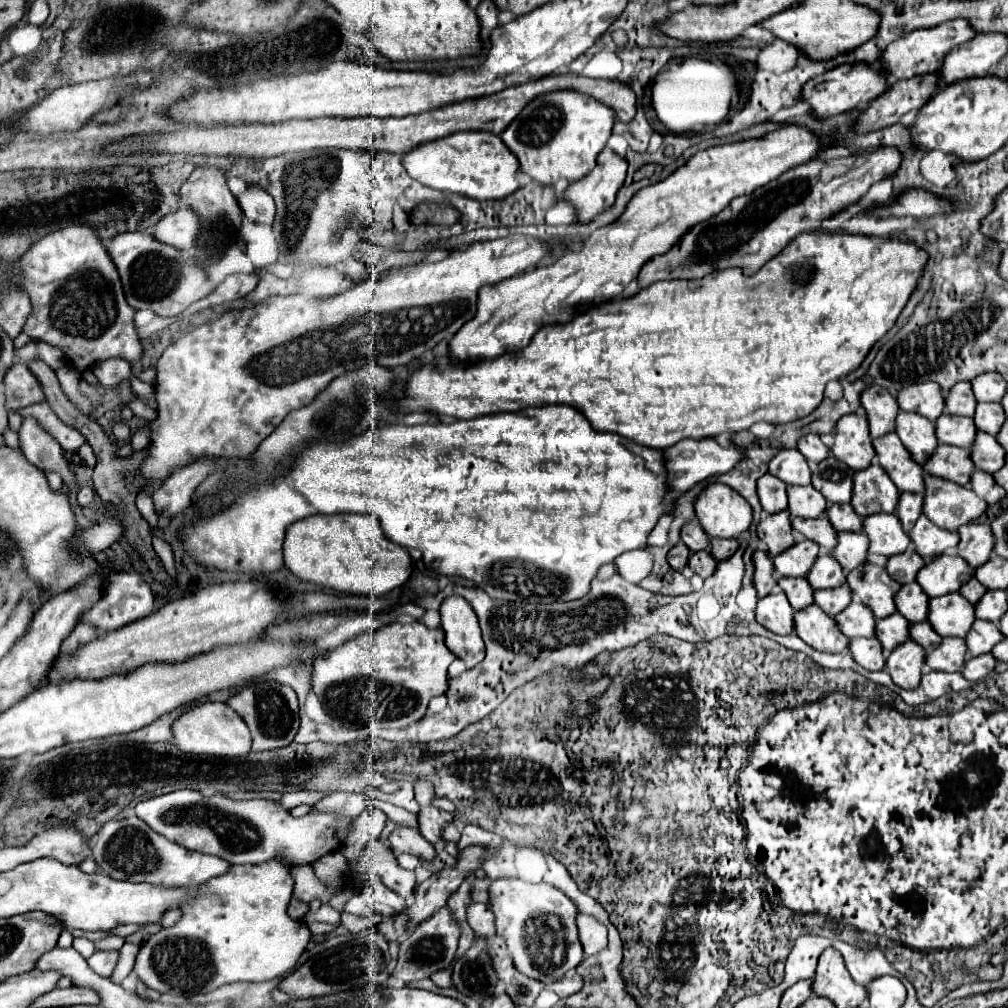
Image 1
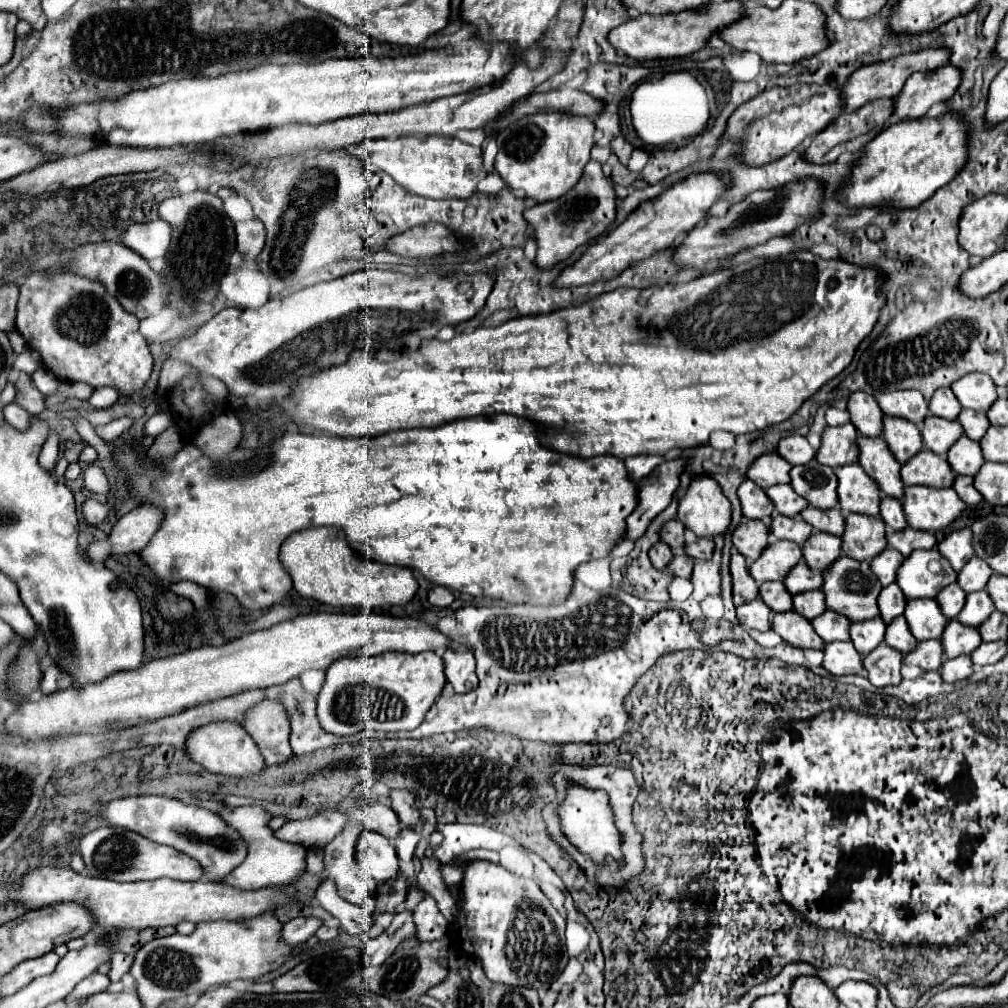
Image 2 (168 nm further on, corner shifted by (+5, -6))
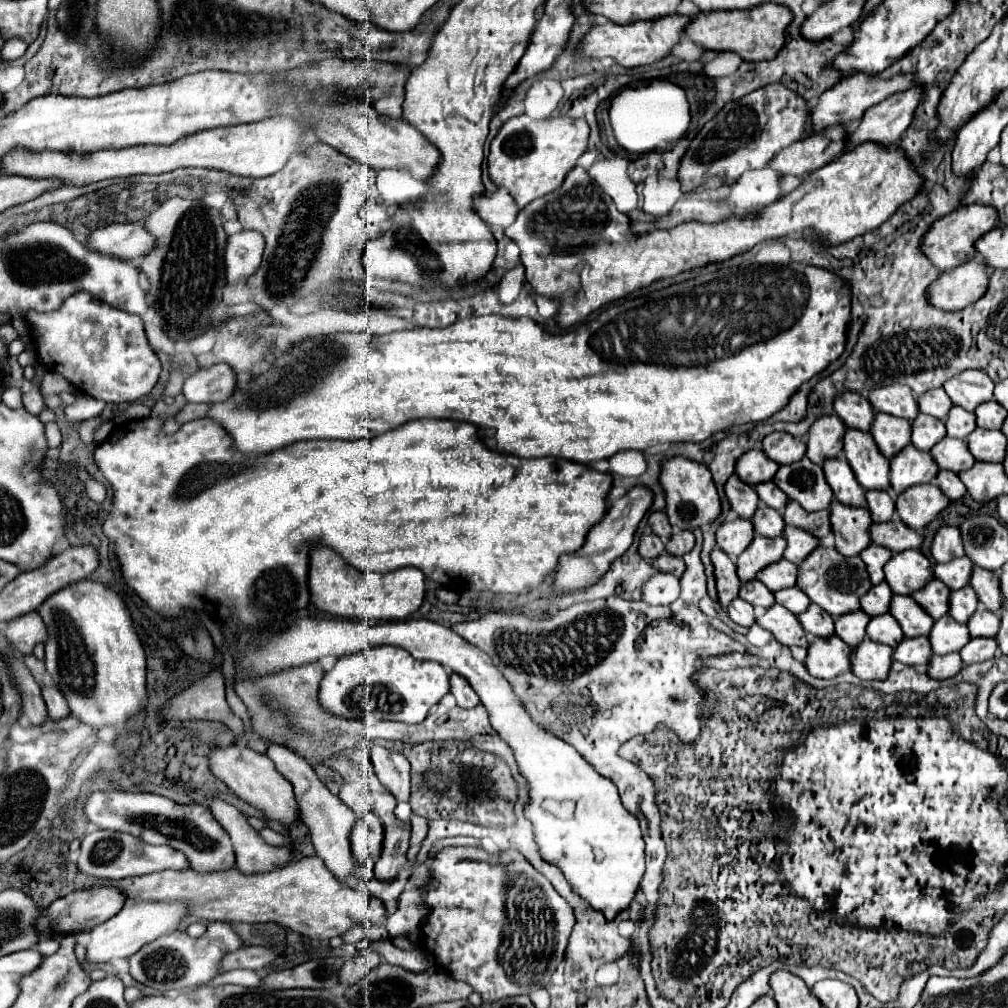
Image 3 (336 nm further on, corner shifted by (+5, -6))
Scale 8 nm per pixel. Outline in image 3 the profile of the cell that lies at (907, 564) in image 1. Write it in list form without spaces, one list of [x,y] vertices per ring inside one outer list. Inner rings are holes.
[[[871,544],[869,548],[865,548],[865,550],[863,550],[861,558],[863,558],[863,562],[867,564],[867,570],[869,570],[871,582],[873,582],[873,584],[883,582],[883,580],[885,580],[883,566],[885,566],[885,562],[889,562],[889,558],[893,558],[893,554],[891,554],[889,550],[885,550],[883,546]]]

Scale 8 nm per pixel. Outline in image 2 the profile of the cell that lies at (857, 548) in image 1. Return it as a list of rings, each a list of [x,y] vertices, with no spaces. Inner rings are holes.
[[[813,532],[803,544],[803,560],[811,570],[823,572],[841,556],[841,538],[833,534]]]

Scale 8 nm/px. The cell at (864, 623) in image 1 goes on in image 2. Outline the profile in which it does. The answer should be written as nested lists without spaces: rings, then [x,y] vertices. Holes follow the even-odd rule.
[[[825,610],[825,614],[819,614],[817,618],[813,618],[811,626],[825,642],[849,640],[849,626],[851,626],[849,620],[833,610]]]

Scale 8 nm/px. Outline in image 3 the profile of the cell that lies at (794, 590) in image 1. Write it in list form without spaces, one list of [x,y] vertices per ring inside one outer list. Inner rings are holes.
[[[757,578],[753,582],[745,582],[739,590],[739,596],[743,600],[747,600],[749,604],[753,604],[757,608],[765,608],[765,610],[775,604],[775,594]]]

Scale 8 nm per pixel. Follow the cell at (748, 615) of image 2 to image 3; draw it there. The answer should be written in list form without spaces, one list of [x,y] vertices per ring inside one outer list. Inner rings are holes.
[[[735,598],[735,600],[729,604],[727,614],[729,614],[729,618],[731,618],[735,624],[739,624],[739,626],[749,628],[749,626],[755,624],[753,606],[749,606],[749,602],[745,602],[745,600],[741,600],[741,598]]]

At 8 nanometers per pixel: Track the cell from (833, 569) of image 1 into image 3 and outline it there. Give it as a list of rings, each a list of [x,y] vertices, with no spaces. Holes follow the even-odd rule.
[[[781,560],[781,562],[777,562],[773,566],[767,566],[765,570],[761,570],[761,574],[757,574],[757,578],[761,582],[765,582],[765,586],[771,592],[777,592],[777,590],[795,586],[797,584],[797,572],[799,572],[799,568],[793,562]]]

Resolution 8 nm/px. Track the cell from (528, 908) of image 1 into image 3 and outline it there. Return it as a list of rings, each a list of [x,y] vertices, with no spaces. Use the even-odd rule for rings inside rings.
[[[473,846],[443,848],[431,866],[431,880],[425,888],[423,902],[431,908],[427,924],[421,928],[425,948],[451,978],[471,984],[483,996],[483,1002],[547,988],[553,972],[563,962],[567,938],[575,922],[571,906],[555,892],[551,882],[513,850],[491,856]]]

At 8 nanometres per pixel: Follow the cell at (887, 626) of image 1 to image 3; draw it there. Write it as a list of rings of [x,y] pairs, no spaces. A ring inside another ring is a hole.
[[[857,610],[853,614],[845,614],[845,618],[837,618],[835,620],[835,634],[845,642],[849,644],[851,648],[853,646],[859,646],[863,640],[865,640],[865,626],[869,624],[869,614],[865,614],[863,610]]]

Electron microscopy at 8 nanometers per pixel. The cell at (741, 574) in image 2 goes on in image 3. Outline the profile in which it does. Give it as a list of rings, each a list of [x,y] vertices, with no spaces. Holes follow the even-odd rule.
[[[715,548],[711,552],[711,560],[715,564],[719,602],[723,608],[727,608],[729,602],[733,602],[733,598],[737,598],[741,590],[741,580],[737,578],[737,566],[721,548]]]

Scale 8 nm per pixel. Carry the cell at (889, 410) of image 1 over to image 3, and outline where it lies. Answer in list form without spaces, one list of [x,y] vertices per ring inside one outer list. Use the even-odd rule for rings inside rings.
[[[843,392],[835,398],[835,412],[849,428],[857,428],[863,432],[871,430],[875,410],[867,398],[857,392]]]

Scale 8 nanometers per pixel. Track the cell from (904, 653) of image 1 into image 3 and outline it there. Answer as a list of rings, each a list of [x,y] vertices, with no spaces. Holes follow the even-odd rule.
[[[867,638],[851,652],[853,674],[861,680],[887,680],[893,662],[893,648]]]

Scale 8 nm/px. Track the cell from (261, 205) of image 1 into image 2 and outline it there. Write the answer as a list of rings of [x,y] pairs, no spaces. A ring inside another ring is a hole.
[[[257,218],[239,222],[235,226],[235,234],[237,234],[237,252],[247,258],[255,258],[265,244],[265,226]]]

